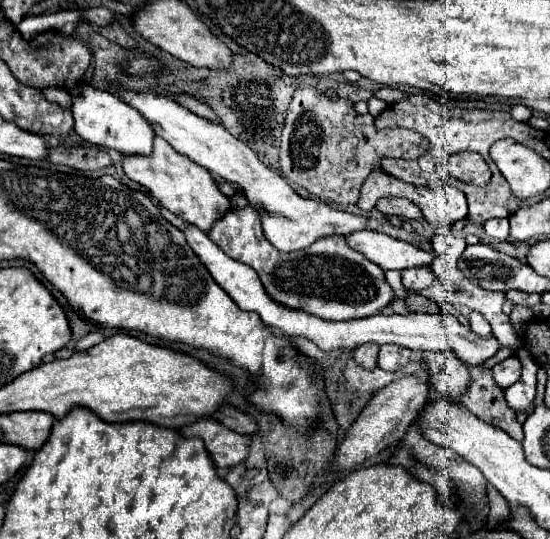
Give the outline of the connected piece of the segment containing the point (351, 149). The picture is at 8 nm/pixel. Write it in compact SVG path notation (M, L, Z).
M297 87L285 117L279 161L289 181L305 187L311 195L327 203L346 207L357 205L361 185L371 173L371 167L379 165L383 157L415 159L423 155L427 147L429 143L409 129L377 131L373 117L357 115L351 101L329 99L315 87Z

